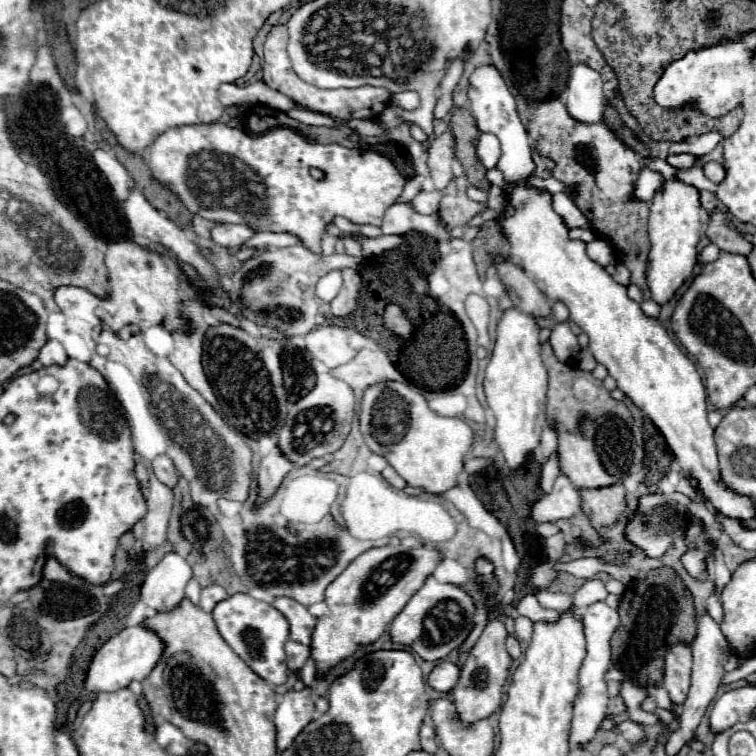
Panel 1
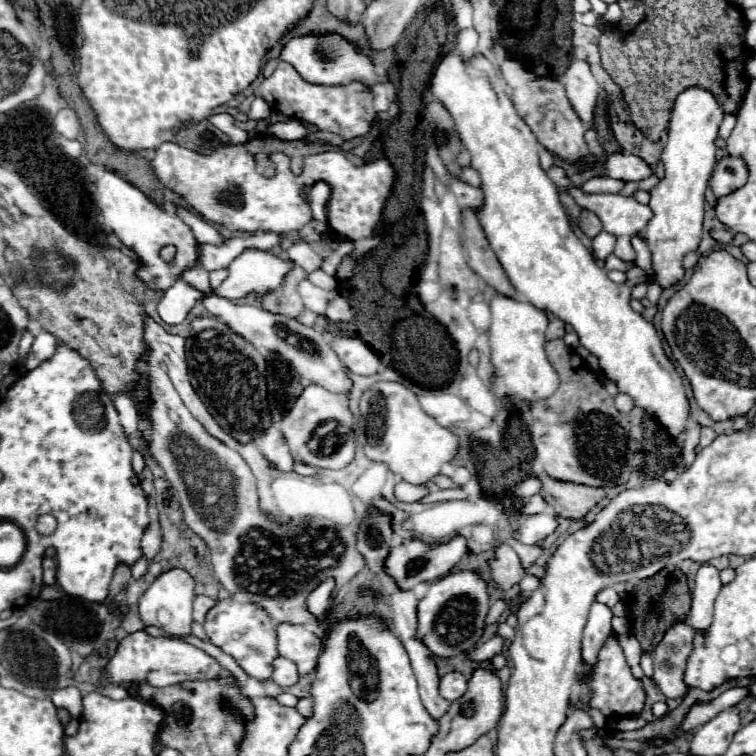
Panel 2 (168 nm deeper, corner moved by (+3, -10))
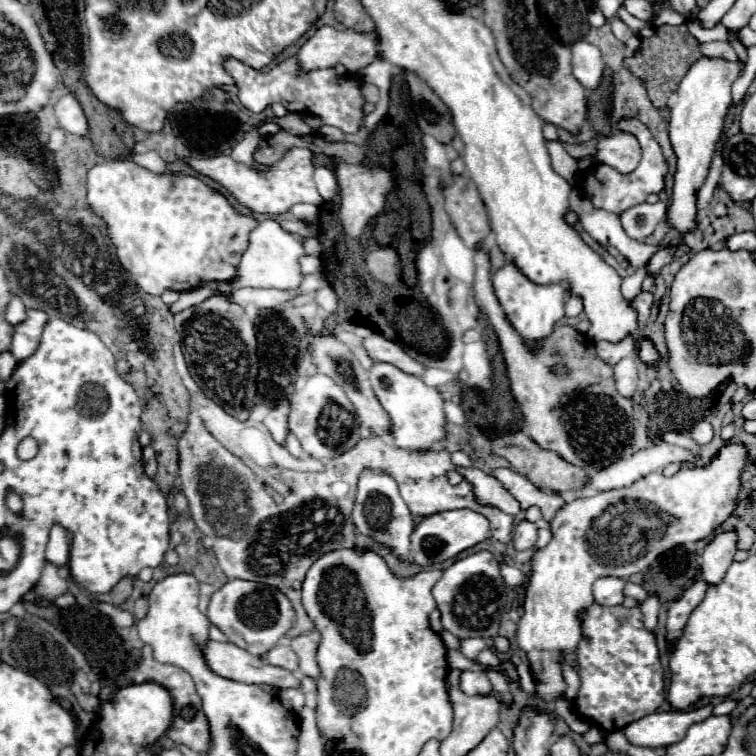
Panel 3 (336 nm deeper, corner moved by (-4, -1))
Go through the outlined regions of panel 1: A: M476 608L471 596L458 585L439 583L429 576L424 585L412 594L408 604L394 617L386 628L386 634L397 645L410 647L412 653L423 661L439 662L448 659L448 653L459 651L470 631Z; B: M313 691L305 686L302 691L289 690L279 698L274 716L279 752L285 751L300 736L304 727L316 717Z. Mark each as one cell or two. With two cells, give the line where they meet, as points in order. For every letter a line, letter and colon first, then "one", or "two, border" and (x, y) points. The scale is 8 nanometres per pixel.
A: one
B: one

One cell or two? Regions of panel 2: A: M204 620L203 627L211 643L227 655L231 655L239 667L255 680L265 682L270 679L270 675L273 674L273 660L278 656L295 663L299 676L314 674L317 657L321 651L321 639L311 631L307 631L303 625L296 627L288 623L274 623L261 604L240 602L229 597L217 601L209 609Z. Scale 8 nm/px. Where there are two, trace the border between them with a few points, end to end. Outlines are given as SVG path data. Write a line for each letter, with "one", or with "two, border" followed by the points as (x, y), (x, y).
A: two, border (276, 624), (276, 648), (278, 655)

